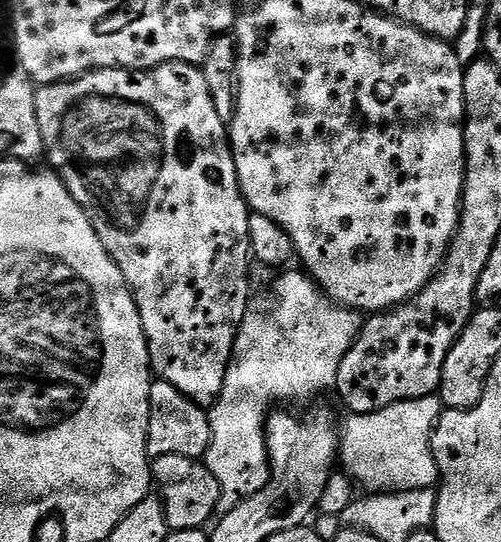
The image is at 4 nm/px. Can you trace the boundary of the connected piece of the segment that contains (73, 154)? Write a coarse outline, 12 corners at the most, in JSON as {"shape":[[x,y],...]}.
{"shape":[[191,64],[35,91],[150,369],[223,390],[249,217]]}

